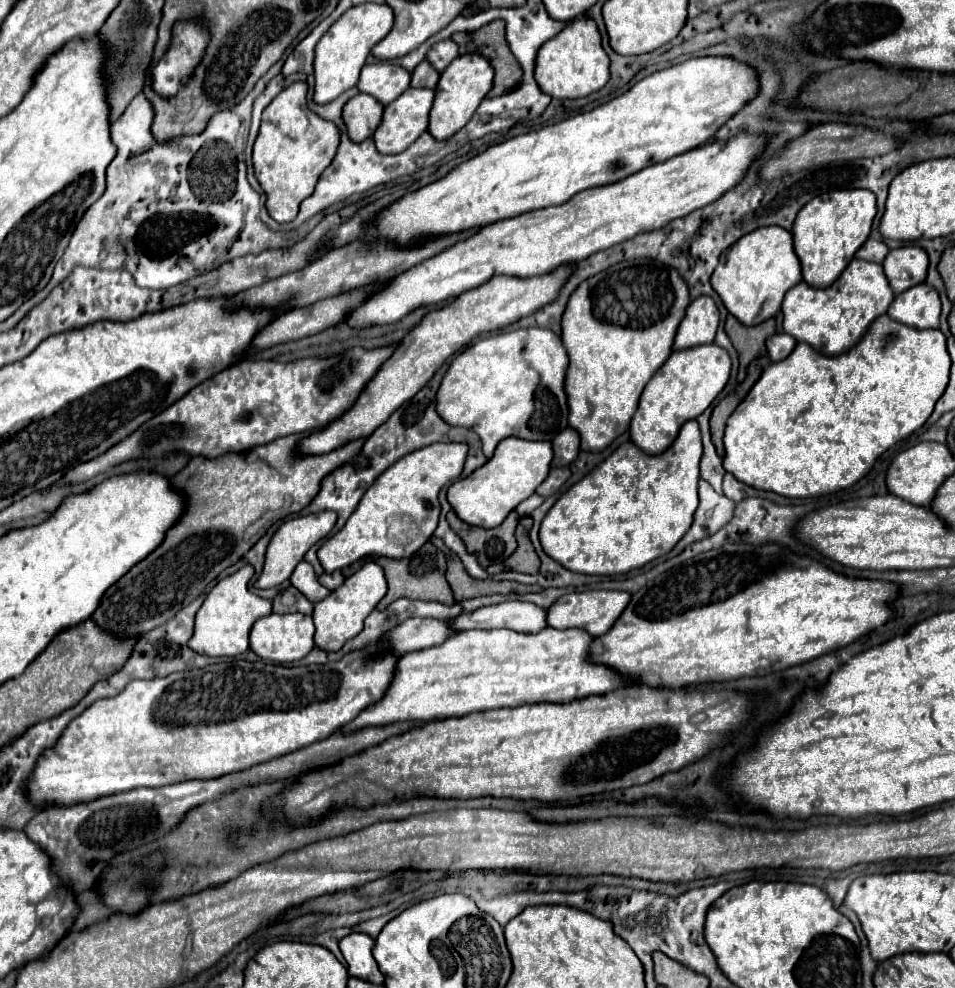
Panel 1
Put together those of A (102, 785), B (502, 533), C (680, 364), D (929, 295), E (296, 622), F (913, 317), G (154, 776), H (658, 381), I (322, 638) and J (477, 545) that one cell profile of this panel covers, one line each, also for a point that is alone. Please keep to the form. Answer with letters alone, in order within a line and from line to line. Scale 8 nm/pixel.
A G
B J
C H
D F
E
I

